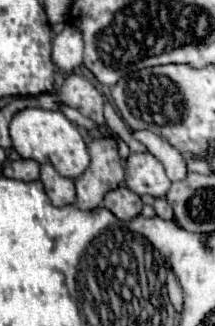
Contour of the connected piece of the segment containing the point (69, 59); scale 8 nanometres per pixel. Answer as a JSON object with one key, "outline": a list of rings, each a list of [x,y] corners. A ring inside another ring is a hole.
{"outline":[[[66,24],[66,28],[54,38],[52,42],[52,62],[62,70],[62,72],[72,72],[82,64],[84,58],[84,44],[80,32]]]}

